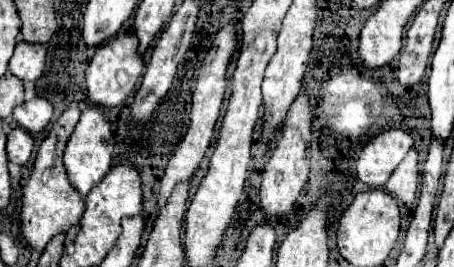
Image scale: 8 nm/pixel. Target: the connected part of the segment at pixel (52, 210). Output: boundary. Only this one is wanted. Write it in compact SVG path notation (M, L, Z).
M71 106L51 126L49 136L43 140L43 144L35 156L35 166L33 166L31 178L29 178L27 186L23 188L21 230L23 230L23 236L29 242L29 246L35 250L43 250L53 236L67 232L71 226L75 226L85 210L85 198L81 194L77 194L77 190L71 186L65 164L63 164L63 150L65 150L65 144L73 132L75 124L79 122L79 114L81 114L81 110L77 106Z

